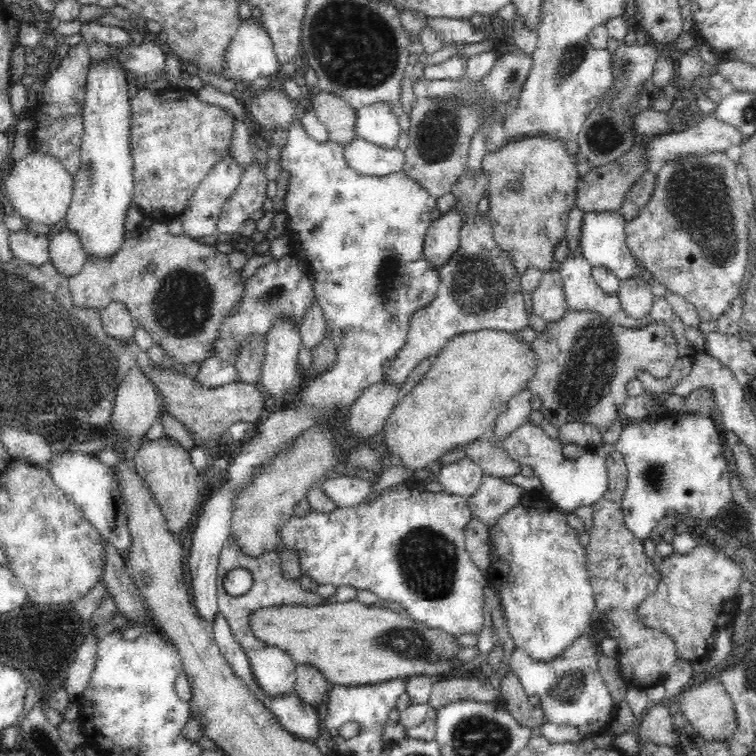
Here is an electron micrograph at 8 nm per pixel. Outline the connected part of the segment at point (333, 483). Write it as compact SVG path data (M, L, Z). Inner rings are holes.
M336 474L323 481L322 487L324 494L334 501L336 507L352 507L364 500L372 485L360 477Z

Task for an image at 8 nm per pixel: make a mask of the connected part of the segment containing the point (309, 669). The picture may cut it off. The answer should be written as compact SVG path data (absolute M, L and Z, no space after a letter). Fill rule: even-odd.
M300 664L296 666L295 693L302 702L314 705L322 703L324 694L329 692L330 684L327 678L312 664Z

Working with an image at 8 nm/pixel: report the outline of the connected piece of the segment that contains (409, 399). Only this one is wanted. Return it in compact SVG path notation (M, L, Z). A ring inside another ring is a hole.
M485 330L470 333L466 332L452 337L447 342L446 346L440 351L440 354L433 357L433 363L431 364L428 372L426 372L426 375L421 379L421 382L418 383L417 386L412 387L408 395L403 396L404 400L402 400L398 406L393 408L393 412L386 420L388 424L386 424L386 428L383 428L386 430L386 432L384 432L384 442L386 442L386 448L388 448L388 452L390 452L393 457L393 459L390 459L390 457L386 455L386 459L390 462L396 462L397 464L402 462L406 468L410 468L410 470L415 472L415 470L424 469L428 464L430 465L431 463L440 459L449 450L464 447L467 444L479 440L488 431L493 430L498 416L508 407L510 400L516 396L516 394L519 394L521 391L528 388L528 384L536 375L536 366L538 366L538 359L536 359L536 354L534 354L534 351L532 351L532 345L528 344L528 342L522 341L519 333Z

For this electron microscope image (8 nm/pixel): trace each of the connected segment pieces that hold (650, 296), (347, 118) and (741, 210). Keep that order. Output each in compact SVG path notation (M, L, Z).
M636 277L620 282L617 295L626 314L634 319L644 318L655 299L651 285Z
M319 91L311 100L309 109L326 127L330 142L345 145L356 138L357 110L341 96Z
M705 152L701 154L680 155L676 159L669 159L664 164L658 165L656 169L656 188L652 192L649 201L640 209L640 212L631 221L627 221L625 226L625 242L634 258L639 259L647 270L651 271L653 278L659 284L662 284L667 291L680 295L690 304L696 307L698 313L704 321L715 321L722 317L724 311L731 305L731 302L740 294L740 286L744 282L746 274L746 264L749 260L749 249L751 248L751 239L748 237L748 228L750 222L749 207L751 206L745 186L738 181L736 176L736 162L732 161L726 153L723 152Z

